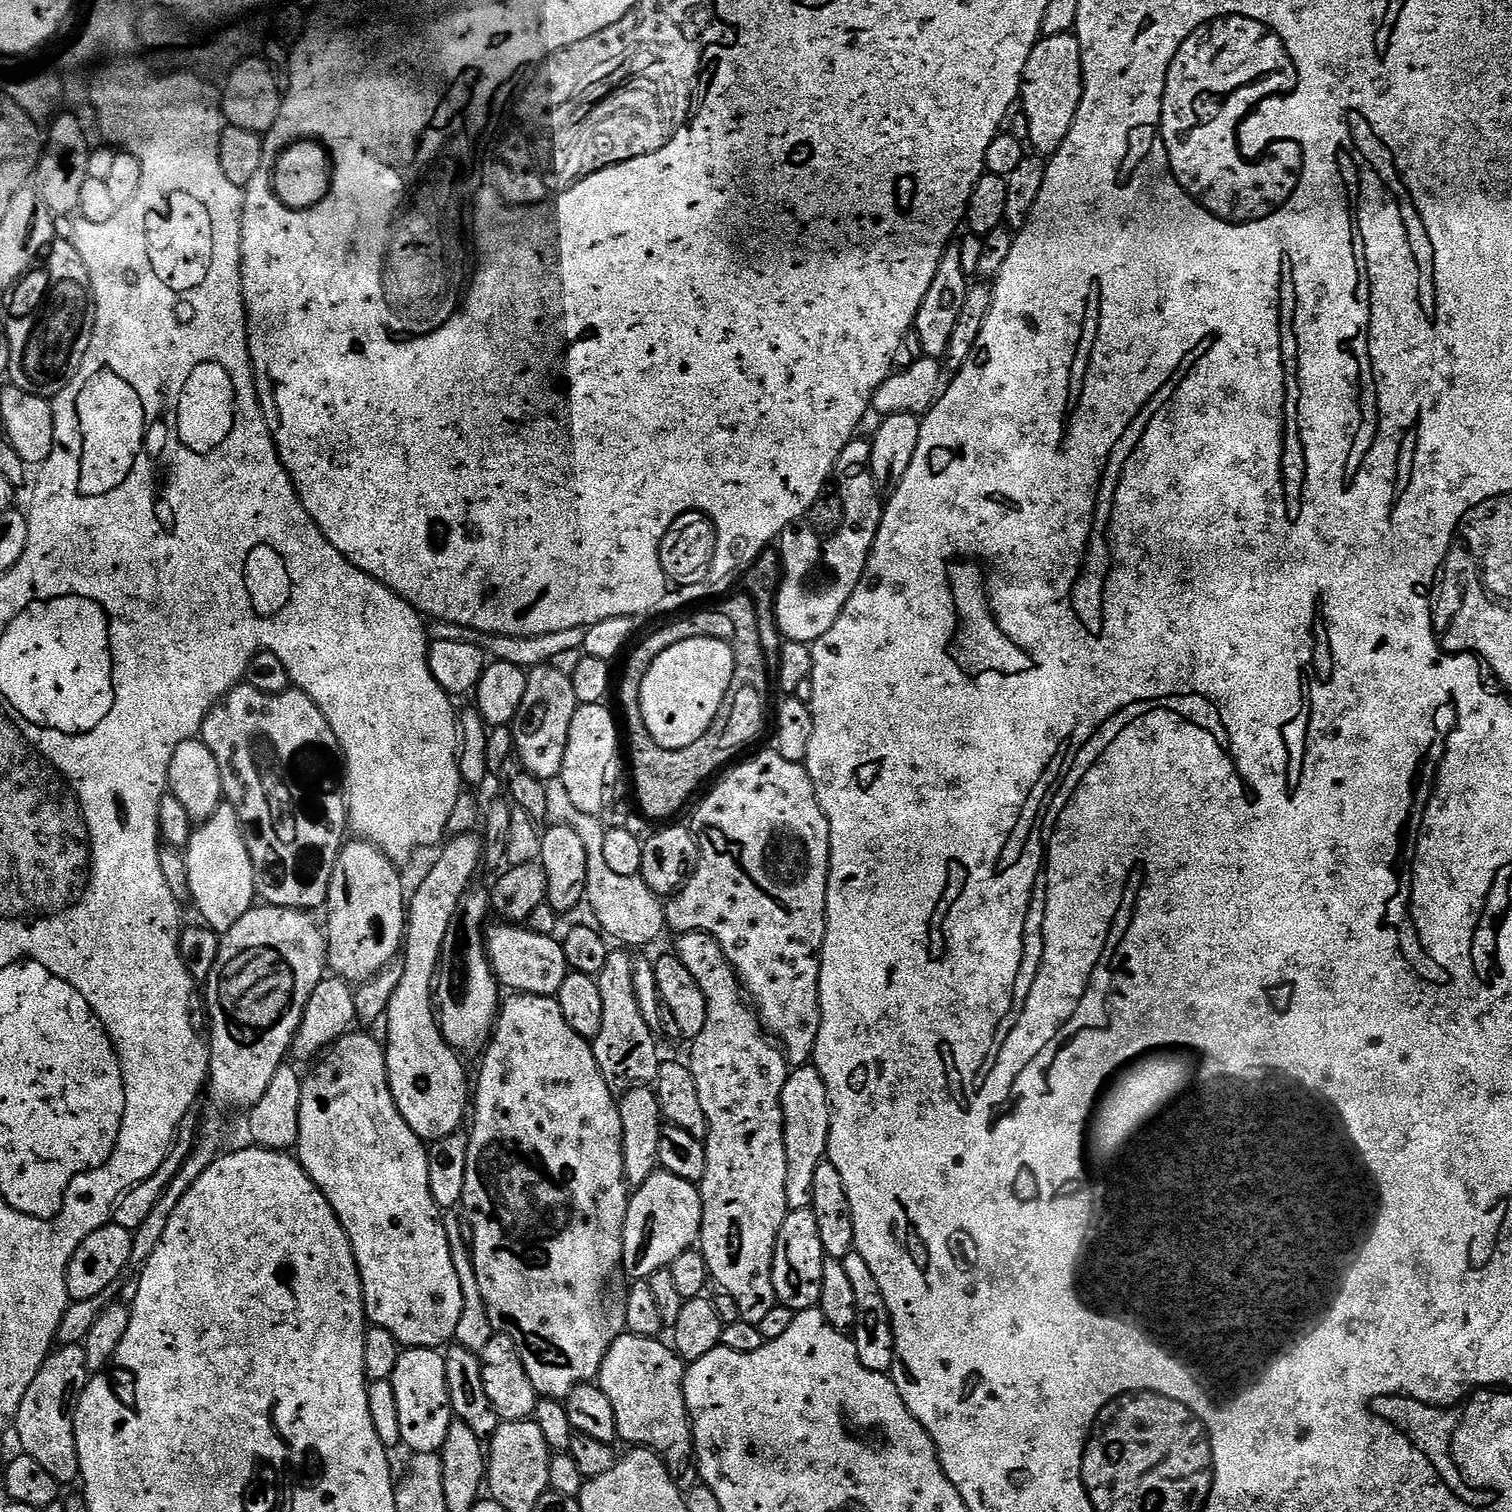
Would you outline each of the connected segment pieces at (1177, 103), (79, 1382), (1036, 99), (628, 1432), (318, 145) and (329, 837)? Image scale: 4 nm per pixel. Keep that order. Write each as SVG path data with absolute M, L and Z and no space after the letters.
M1222 16L1219 20L1209 20L1201 28L1195 28L1190 38L1182 42L1178 54L1174 54L1170 62L1164 83L1160 138L1168 155L1172 176L1201 208L1220 220L1247 222L1259 220L1284 205L1284 196L1288 196L1288 192L1292 192L1292 184L1296 184L1300 152L1296 152L1292 144L1279 144L1264 156L1264 160L1260 160L1260 164L1244 164L1244 160L1236 156L1236 148L1232 148L1232 128L1236 128L1236 116L1248 108L1249 102L1259 105L1269 98L1291 93L1295 87L1296 67L1286 46L1278 34L1254 18Z
M79 1343L57 1347L38 1370L34 1382L30 1382L30 1390L26 1390L16 1412L14 1430L20 1439L23 1455L34 1458L34 1462L40 1463L61 1486L75 1485L80 1478L76 1404L89 1379L83 1347Z
M1072 32L1044 36L1034 46L1034 50L1030 50L1022 85L1022 103L1028 119L1027 143L1033 144L1037 153L1051 154L1060 149L1066 134L1070 134L1070 126L1082 102L1083 93L1084 71L1080 39Z
M621 1334L610 1346L606 1358L600 1367L598 1383L600 1389L610 1398L614 1406L614 1418L618 1421L618 1437L628 1446L649 1448L665 1464L675 1466L693 1459L692 1421L688 1418L686 1398L684 1397L685 1361L681 1360L675 1347L663 1344L663 1339L650 1336Z
M323 134L299 136L287 142L276 140L274 148L267 153L263 167L266 174L272 174L274 201L280 213L304 212L322 198L333 196L332 187L338 171L336 152L326 146Z
M247 682L241 683L232 689L227 696L219 699L209 710L204 725L200 728L200 736L204 744L212 751L214 758L218 762L218 770L222 778L224 787L224 796L227 803L234 806L234 810L240 819L240 825L246 838L246 846L250 850L250 858L254 862L254 874L256 875L256 890L259 899L265 905L273 908L299 908L301 910L316 910L312 908L323 909L328 902L328 887L330 878L334 874L334 862L338 858L340 849L346 843L346 829L348 828L348 806L344 798L344 790L339 779L332 780L331 764L338 760L338 749L340 743L330 730L330 722L318 710L318 706L299 690L289 690L276 694L266 694L262 690L254 690Z

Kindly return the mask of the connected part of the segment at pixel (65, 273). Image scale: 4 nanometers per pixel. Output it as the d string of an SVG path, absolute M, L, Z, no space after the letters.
M53 239L42 263L33 267L32 271L15 288L11 289L12 301L8 304L8 317L6 317L8 345L10 346L7 379L12 379L9 381L15 387L45 398L54 398L67 386L68 379L76 373L76 367L82 362L92 337L90 289L81 279L87 277L88 271L78 250L74 250L71 239L60 239Z

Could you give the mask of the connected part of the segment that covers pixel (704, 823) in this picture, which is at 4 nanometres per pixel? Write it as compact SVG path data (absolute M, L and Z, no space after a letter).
M768 750L745 764L740 764L729 776L721 775L715 781L716 789L696 808L696 813L690 821L696 834L696 842L700 845L700 860L692 875L688 877L683 888L679 889L667 901L664 909L664 919L673 933L709 932L722 946L726 958L732 964L740 983L744 985L754 1011L760 1017L760 1027L769 1037L778 1041L784 1059L789 1065L807 1064L812 1059L814 1042L818 1038L820 1025L820 948L824 944L826 934L826 890L828 889L828 863L830 862L830 826L826 814L816 797L808 769L803 763L795 764L782 758L774 750Z

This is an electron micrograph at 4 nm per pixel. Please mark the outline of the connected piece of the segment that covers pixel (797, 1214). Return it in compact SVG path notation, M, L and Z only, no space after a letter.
M811 1208L791 1209L779 1228L772 1263L771 1277L777 1301L794 1312L817 1307L821 1298L822 1266L825 1259L818 1222Z

